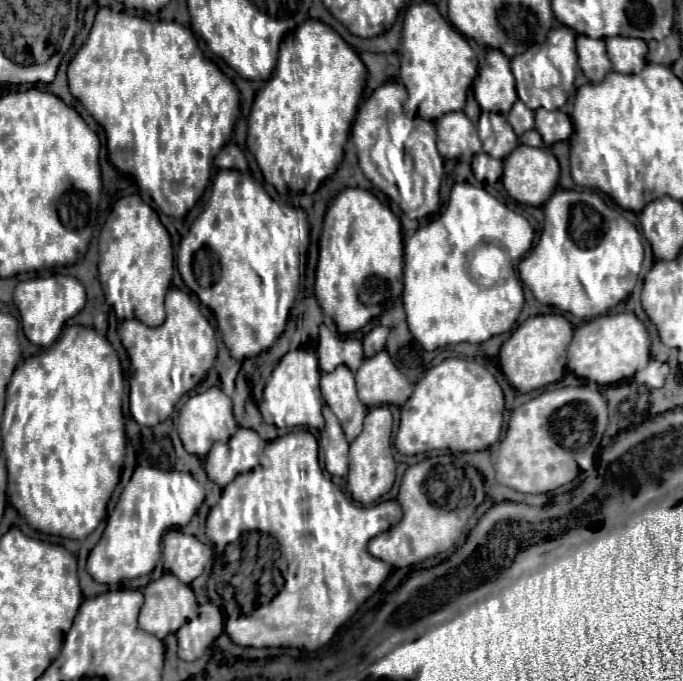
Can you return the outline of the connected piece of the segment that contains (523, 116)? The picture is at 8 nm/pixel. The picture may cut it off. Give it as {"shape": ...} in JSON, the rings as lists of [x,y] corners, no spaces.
{"shape":[[[517,100],[507,116],[511,128],[515,130],[517,136],[521,136],[523,132],[531,130],[533,128],[533,110],[529,110],[521,100]]]}

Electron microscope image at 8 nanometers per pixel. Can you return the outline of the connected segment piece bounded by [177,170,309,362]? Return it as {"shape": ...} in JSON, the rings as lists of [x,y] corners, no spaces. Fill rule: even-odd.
{"shape":[[[221,170],[213,180],[211,200],[207,202],[205,212],[182,238],[177,252],[177,270],[185,284],[189,278],[197,280],[193,268],[193,256],[197,250],[208,249],[219,259],[223,270],[221,278],[207,288],[200,287],[196,294],[217,318],[217,328],[233,360],[243,362],[245,358],[261,354],[284,332],[299,291],[301,226],[305,224],[309,223],[302,209],[271,198],[251,174]],[[245,224],[249,228],[247,232],[251,232],[249,236],[245,236]]]}

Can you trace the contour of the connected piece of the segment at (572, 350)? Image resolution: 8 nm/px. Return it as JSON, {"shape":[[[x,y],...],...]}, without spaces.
{"shape":[[[633,312],[597,316],[575,330],[573,342],[567,350],[567,368],[579,378],[593,380],[597,384],[615,384],[647,366],[651,354],[651,340],[645,324]]]}

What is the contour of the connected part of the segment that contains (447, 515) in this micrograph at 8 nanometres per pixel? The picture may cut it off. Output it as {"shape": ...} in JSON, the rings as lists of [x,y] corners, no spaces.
{"shape":[[[451,454],[427,458],[415,466],[409,466],[403,474],[397,496],[397,502],[403,508],[403,518],[389,532],[371,538],[369,552],[395,568],[411,566],[429,556],[445,552],[461,536],[461,530],[483,498],[483,476],[473,466]]]}

